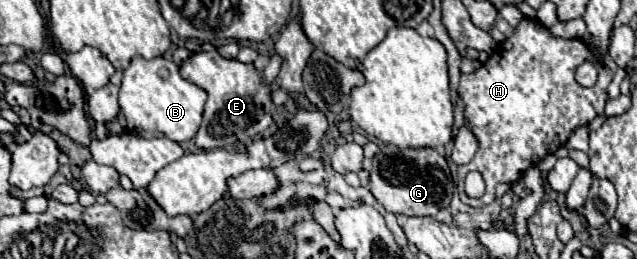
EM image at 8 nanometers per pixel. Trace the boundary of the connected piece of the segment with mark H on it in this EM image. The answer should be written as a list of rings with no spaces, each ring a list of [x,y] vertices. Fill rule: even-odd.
[[[522,18],[514,34],[500,42],[478,70],[462,74],[458,94],[464,102],[464,122],[478,140],[474,160],[458,166],[458,194],[464,204],[480,208],[494,202],[496,184],[520,180],[530,166],[564,146],[576,128],[604,114],[604,92],[614,74],[602,64],[596,84],[582,88],[574,80],[574,72],[586,56],[590,56],[590,48],[586,48],[584,40],[556,38],[538,20]],[[470,170],[478,170],[484,176],[486,192],[482,198],[468,198],[464,192],[464,176]]]

